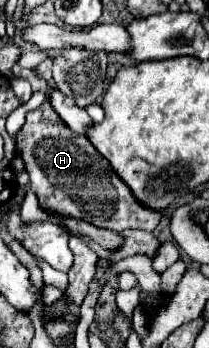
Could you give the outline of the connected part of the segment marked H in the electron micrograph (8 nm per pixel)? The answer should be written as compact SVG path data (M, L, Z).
M49 101L27 113L25 125L17 133L17 149L27 165L29 187L47 213L57 217L69 215L69 219L81 219L117 233L123 229L153 231L157 227L161 213L141 207L129 187L125 187L121 177L109 167L109 161L99 155L87 137L69 131Z

